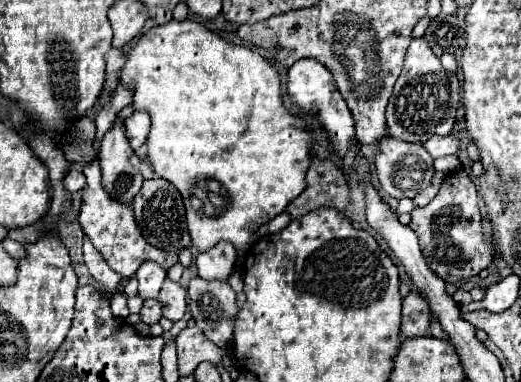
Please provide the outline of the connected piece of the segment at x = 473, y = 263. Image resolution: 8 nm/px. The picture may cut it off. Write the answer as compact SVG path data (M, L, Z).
M465 171L447 173L437 197L429 205L417 207L411 213L409 227L421 233L421 249L425 261L433 273L443 277L445 283L459 283L477 275L481 269L487 269L497 255L497 245L493 241L487 241L481 233L477 187Z

